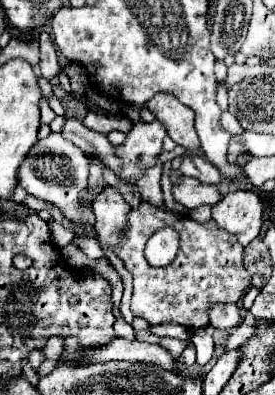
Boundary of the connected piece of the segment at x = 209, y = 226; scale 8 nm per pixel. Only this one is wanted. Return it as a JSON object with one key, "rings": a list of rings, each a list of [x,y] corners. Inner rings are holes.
{"rings":[[[142,200],[138,210],[130,212],[126,244],[118,256],[134,278],[132,314],[150,324],[176,322],[188,330],[198,330],[208,324],[206,306],[216,302],[238,302],[250,288],[250,276],[242,264],[244,248],[234,240],[234,236],[228,232],[218,232],[212,220],[198,224],[188,216],[178,216],[166,208],[156,208],[146,200]],[[164,226],[170,226],[180,234],[180,248],[172,264],[154,268],[144,260],[144,246],[150,236]]]}

